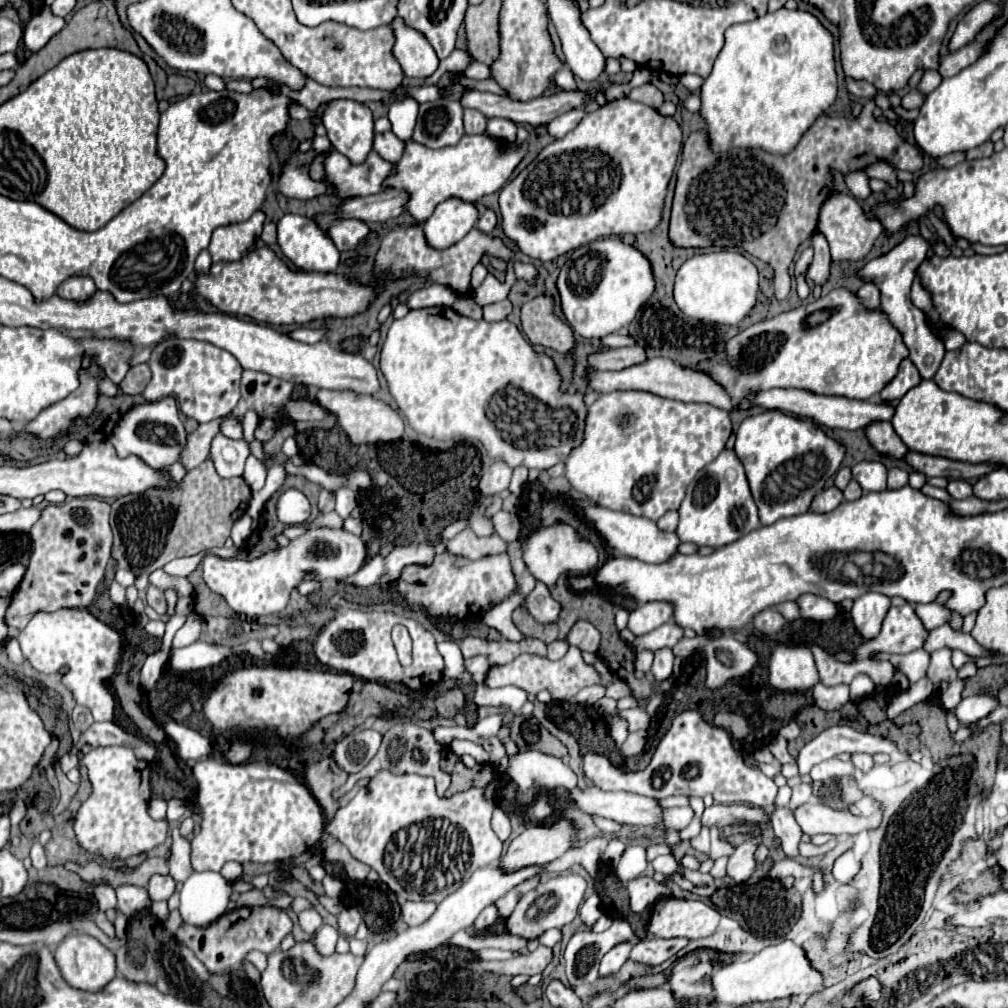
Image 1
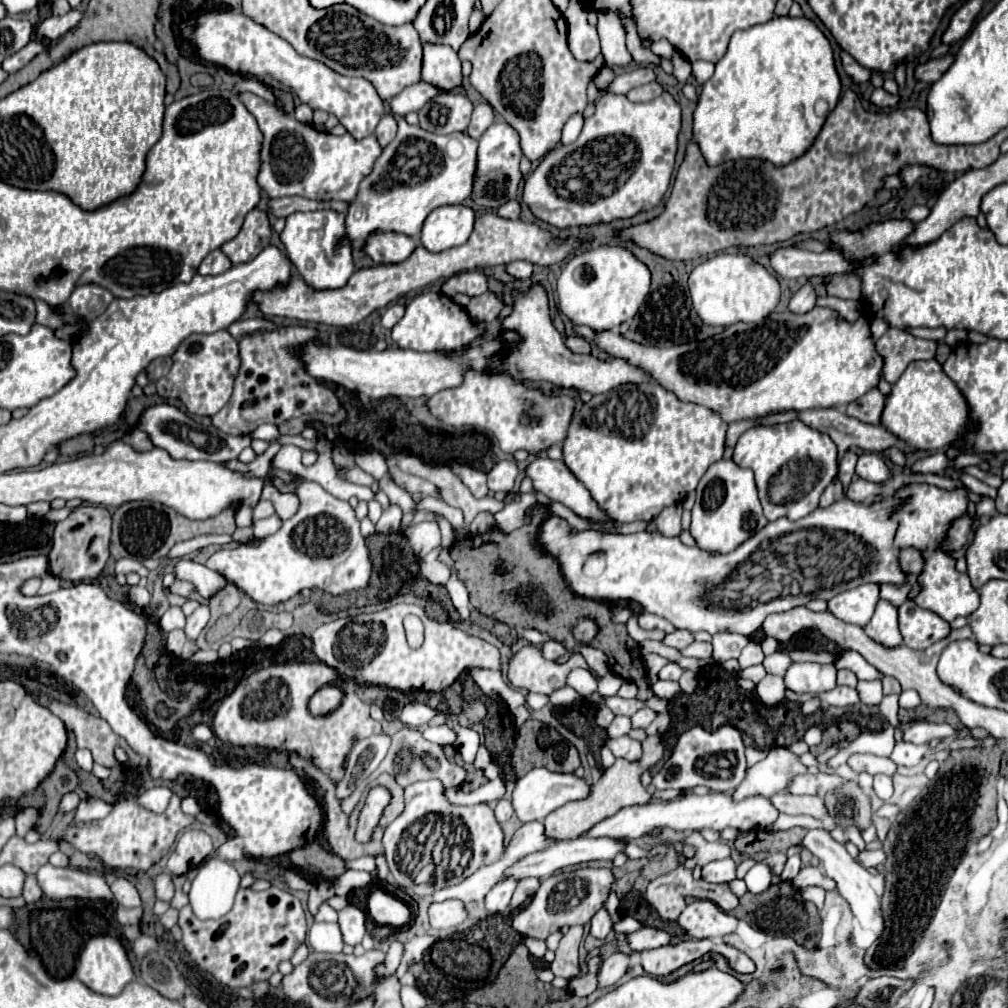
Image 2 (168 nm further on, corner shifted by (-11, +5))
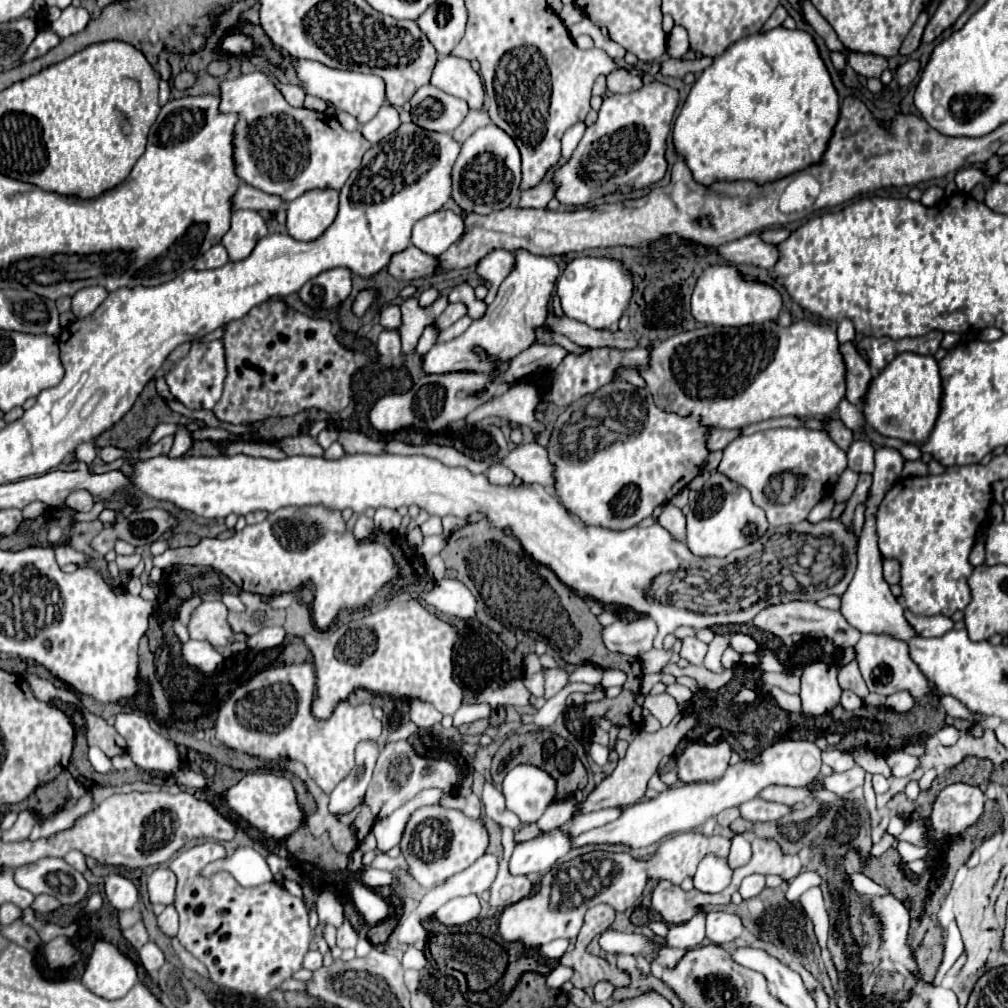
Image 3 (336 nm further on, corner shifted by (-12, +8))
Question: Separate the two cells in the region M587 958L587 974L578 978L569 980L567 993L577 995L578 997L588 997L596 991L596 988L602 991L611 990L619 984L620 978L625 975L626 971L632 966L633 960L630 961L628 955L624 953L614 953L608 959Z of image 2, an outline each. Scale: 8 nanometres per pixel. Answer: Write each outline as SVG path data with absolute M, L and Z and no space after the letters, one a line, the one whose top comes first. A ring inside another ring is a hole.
M614 953L608 959L604 957L597 974L597 988L602 989L602 991L615 988L619 984L620 978L625 975L632 964L633 960L630 961L630 957L624 953Z
M593 956L587 958L587 974L585 976L581 975L578 978L569 980L569 985L567 986L567 993L577 995L578 997L588 997L591 993L596 991L598 986L597 974L599 973L599 968L601 966L602 957L599 959L592 959Z

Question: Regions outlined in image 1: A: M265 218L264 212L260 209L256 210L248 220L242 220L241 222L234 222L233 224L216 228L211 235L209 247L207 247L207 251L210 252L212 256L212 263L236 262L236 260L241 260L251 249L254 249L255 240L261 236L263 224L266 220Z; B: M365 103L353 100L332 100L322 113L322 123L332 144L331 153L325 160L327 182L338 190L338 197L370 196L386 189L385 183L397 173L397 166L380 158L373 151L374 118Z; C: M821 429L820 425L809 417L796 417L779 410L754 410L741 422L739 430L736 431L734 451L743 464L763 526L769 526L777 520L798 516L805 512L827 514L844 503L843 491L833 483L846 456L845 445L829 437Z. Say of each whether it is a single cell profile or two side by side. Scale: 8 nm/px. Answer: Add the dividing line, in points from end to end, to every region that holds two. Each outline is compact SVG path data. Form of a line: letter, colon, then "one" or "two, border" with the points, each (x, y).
A: one
B: two, border (332, 148), (344, 155), (354, 165), (364, 162), (372, 151)
C: two, border (832, 484), (824, 487), (810, 499), (807, 505), (808, 511)

